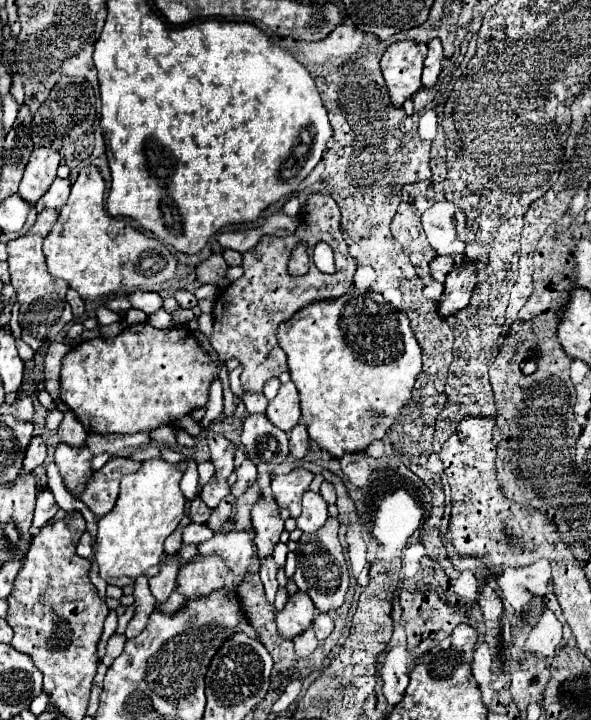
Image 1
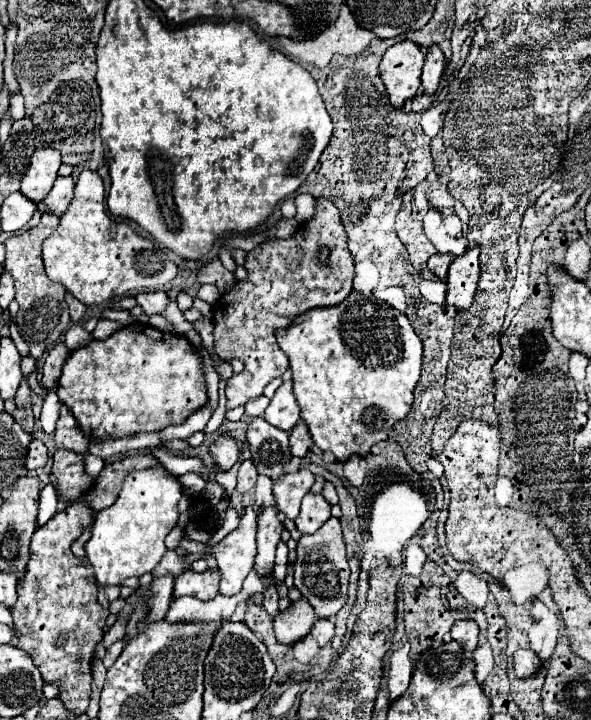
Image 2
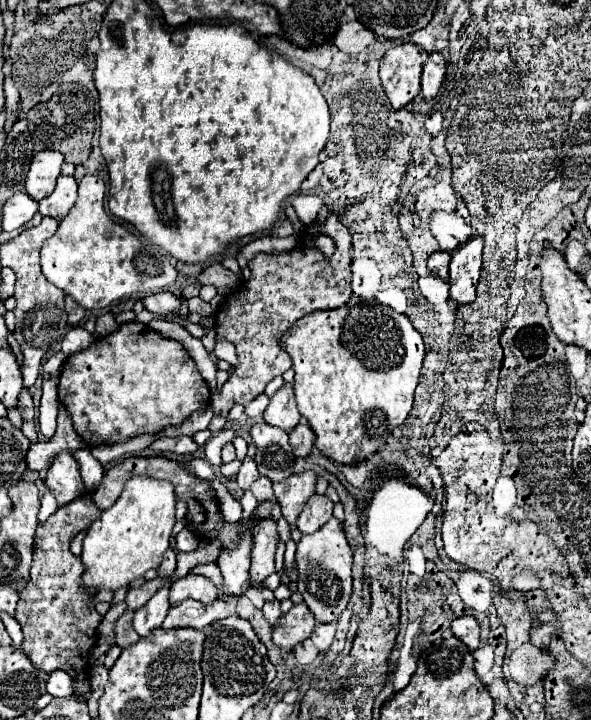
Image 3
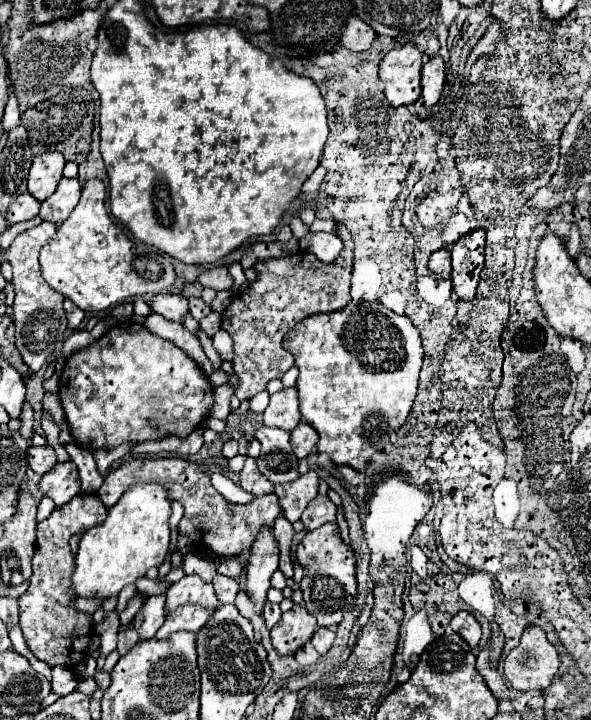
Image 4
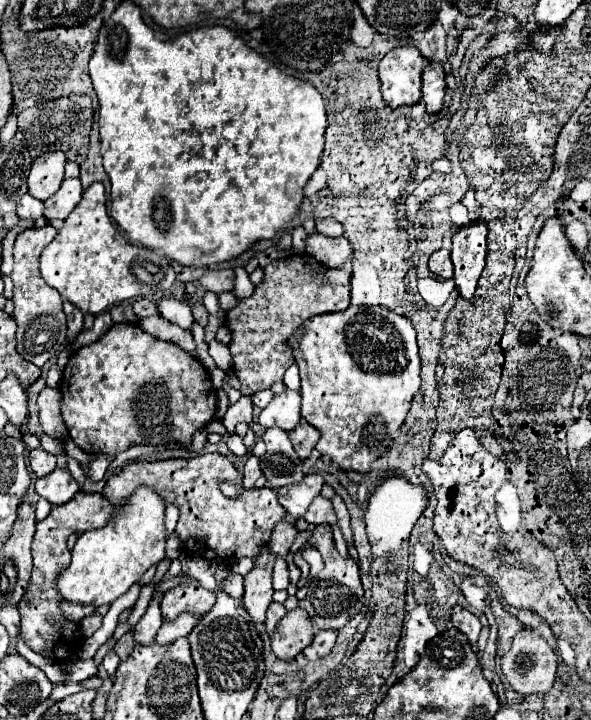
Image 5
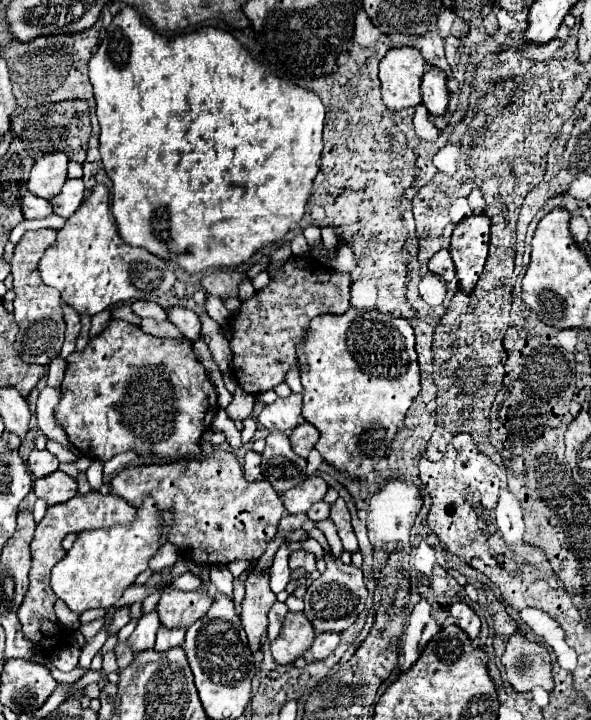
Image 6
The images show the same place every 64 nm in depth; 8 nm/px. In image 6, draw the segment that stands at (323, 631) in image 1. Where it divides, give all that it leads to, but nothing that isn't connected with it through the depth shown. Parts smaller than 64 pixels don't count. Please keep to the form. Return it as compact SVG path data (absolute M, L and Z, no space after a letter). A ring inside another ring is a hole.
M324 632L324 634L318 634L316 638L314 638L314 642L312 642L312 654L314 654L314 658L316 660L324 660L324 658L328 658L332 652L334 652L334 648L338 646L338 634L336 632Z

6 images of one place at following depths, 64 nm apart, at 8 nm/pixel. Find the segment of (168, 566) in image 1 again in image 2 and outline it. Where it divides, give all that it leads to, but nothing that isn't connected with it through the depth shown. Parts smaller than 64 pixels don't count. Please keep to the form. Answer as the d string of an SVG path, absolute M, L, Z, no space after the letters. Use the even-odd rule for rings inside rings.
M166 574L160 578L152 580L152 598L150 598L150 614L146 618L146 622L142 622L138 626L138 630L144 630L148 622L156 622L162 620L166 616L170 598L172 598L172 588L174 588L174 576Z

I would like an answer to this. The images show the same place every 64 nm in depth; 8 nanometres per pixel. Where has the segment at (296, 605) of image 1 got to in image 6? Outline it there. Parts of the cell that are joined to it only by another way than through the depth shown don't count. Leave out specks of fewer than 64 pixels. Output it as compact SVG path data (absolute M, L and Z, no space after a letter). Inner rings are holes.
M288 612L278 638L272 642L272 656L278 664L292 664L314 640L314 628L304 612Z

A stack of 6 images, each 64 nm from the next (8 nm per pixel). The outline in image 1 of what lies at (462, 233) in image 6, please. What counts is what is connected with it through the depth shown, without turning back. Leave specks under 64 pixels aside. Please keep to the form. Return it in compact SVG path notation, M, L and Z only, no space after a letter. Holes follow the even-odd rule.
M464 262L462 266L454 266L454 270L446 276L444 294L438 300L438 312L442 318L448 318L462 308L468 306L472 290L476 286L476 268L472 262Z

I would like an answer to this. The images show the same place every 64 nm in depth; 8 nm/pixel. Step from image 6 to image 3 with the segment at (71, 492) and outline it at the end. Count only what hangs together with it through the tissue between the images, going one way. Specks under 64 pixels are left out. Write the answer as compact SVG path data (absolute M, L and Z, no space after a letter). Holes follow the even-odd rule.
M62 450L56 454L52 466L48 468L46 486L54 492L54 498L58 500L60 506L66 506L78 496L86 494L86 488L80 476L80 466L70 450Z

